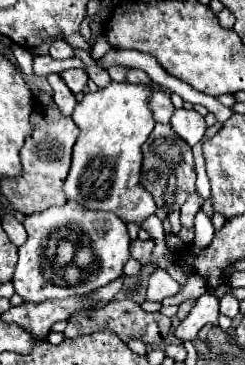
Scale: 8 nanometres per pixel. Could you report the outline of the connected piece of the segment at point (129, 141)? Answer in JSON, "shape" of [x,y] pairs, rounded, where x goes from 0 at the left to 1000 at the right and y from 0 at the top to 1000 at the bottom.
{"shape":[[[449,227],[424,244],[400,244],[392,255],[351,255],[343,271],[310,288],[294,326],[327,348],[327,370],[302,397],[294,419],[294,458],[278,474],[278,490],[261,501],[261,529],[278,551],[318,551],[351,573],[416,573],[473,584],[506,611],[555,611],[580,616],[612,589],[637,584],[629,540],[580,512],[571,501],[571,468],[580,468],[580,397],[629,359],[629,321],[604,293],[604,266],[620,244],[596,233],[547,233],[547,227]]]}

